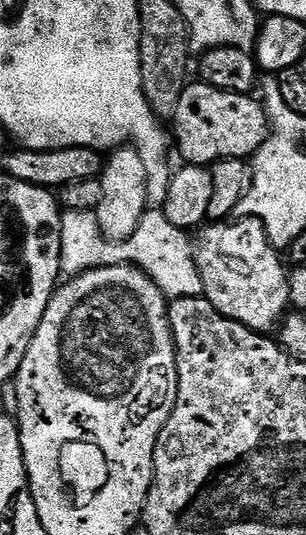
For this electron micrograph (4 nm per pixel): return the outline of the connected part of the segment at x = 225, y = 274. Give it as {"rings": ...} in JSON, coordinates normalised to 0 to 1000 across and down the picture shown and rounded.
{"rings":[[[775,407],[768,413],[706,413],[663,426],[667,441],[637,464],[641,501],[654,507],[650,535],[667,536],[663,557],[683,559],[699,578],[739,593],[804,607],[824,619],[876,622],[931,594],[944,579],[941,531],[944,508],[928,508],[931,486],[915,486],[918,471],[876,449],[856,413],[830,407]]]}

